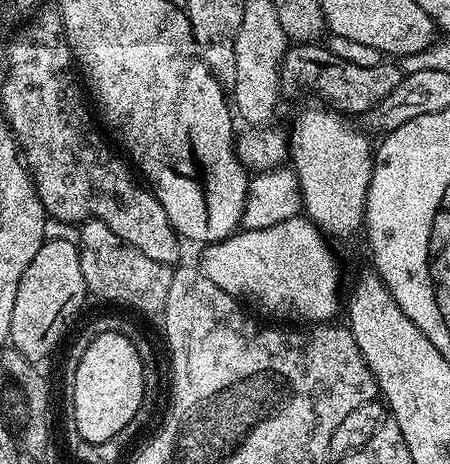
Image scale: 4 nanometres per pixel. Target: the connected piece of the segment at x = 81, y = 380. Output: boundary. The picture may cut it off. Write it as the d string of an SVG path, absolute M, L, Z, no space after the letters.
M119 333L99 335L71 369L74 387L74 423L77 437L103 443L127 427L144 399L144 367L134 343Z

